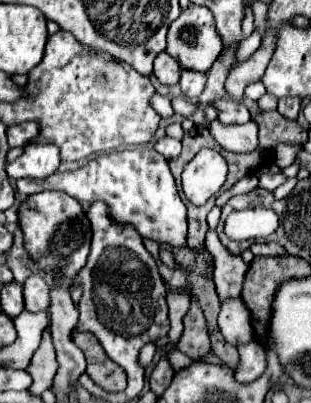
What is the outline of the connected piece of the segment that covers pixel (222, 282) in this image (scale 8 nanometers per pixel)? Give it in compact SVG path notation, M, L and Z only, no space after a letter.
M210 230L206 234L204 244L214 256L214 284L216 284L220 302L238 298L248 264L240 256L232 256L232 252L228 252L228 248L224 248L224 244L220 242L220 238L214 230Z

